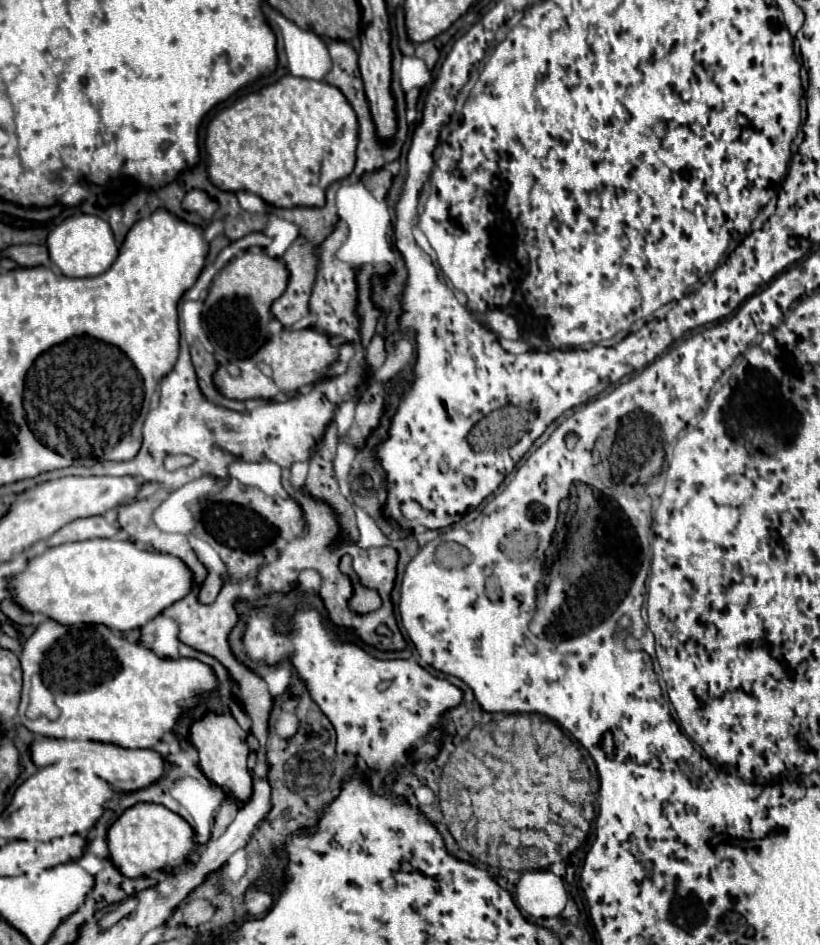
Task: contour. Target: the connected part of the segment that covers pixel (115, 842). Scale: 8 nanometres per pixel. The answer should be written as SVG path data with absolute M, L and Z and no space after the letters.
M137 802L127 808L107 830L107 848L113 866L127 878L139 878L147 872L157 872L163 866L179 866L187 862L189 852L195 848L193 828L171 810L161 804Z

